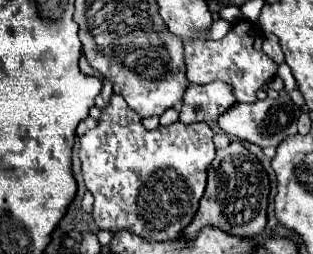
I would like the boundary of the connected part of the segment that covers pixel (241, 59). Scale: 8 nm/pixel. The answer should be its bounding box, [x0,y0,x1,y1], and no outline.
[185,19,277,103]

